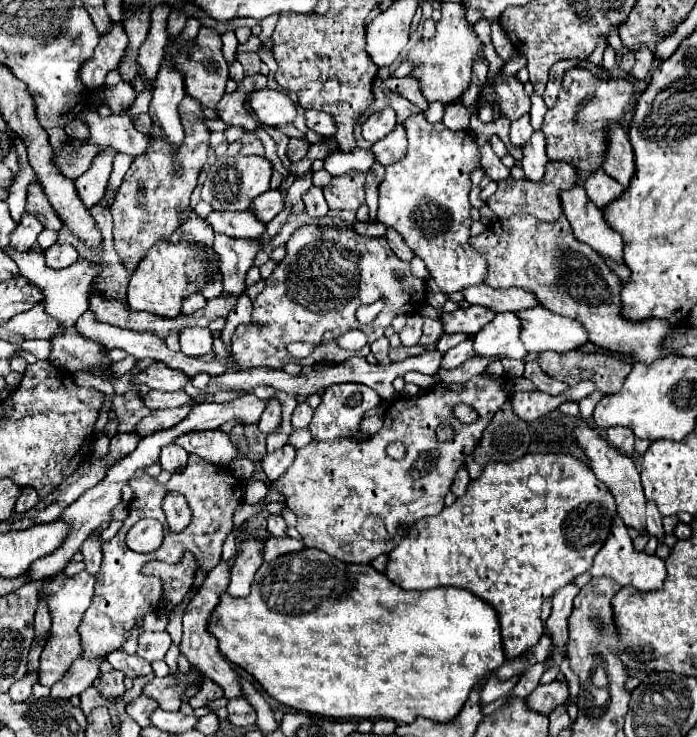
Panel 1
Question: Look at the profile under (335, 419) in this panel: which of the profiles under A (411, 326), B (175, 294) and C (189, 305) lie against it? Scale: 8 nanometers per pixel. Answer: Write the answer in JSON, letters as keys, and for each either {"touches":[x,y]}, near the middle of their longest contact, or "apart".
{"A":"apart","B":"apart","C":"apart"}

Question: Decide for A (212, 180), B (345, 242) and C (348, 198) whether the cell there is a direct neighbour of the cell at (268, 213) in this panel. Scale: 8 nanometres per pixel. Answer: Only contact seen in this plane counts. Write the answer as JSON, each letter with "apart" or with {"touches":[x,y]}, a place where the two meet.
{"A":{"touches":[258,196]},"B":"apart","C":"apart"}

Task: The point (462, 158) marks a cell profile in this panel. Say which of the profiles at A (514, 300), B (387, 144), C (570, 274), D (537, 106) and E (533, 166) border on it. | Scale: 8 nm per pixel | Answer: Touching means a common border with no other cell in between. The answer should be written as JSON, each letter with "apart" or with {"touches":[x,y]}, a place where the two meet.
{"A":{"touches":[471,286]},"B":{"touches":[406,147]},"C":{"touches":[480,254]},"D":"apart","E":"apart"}

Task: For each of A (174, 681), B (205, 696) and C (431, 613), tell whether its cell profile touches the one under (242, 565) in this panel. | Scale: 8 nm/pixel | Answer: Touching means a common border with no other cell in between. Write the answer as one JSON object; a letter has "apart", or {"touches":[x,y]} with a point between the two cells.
{"A":"apart","B":"apart","C":{"touches":[249,588]}}

